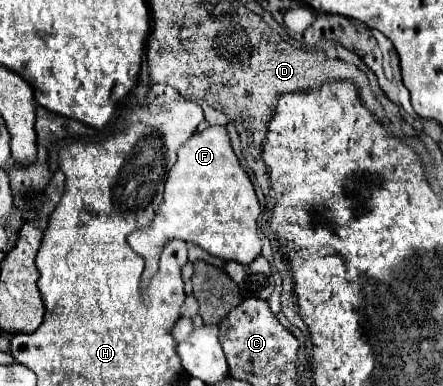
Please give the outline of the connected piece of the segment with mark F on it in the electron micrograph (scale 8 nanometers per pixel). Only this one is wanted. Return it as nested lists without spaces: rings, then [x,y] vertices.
[[[207,127],[203,133],[195,133],[177,151],[177,163],[169,171],[163,203],[157,209],[153,223],[127,237],[131,249],[145,259],[143,283],[149,283],[155,275],[159,253],[163,251],[163,245],[173,239],[193,243],[223,261],[249,265],[261,255],[261,239],[257,237],[259,211],[253,183],[239,165],[227,131],[223,127]]]

